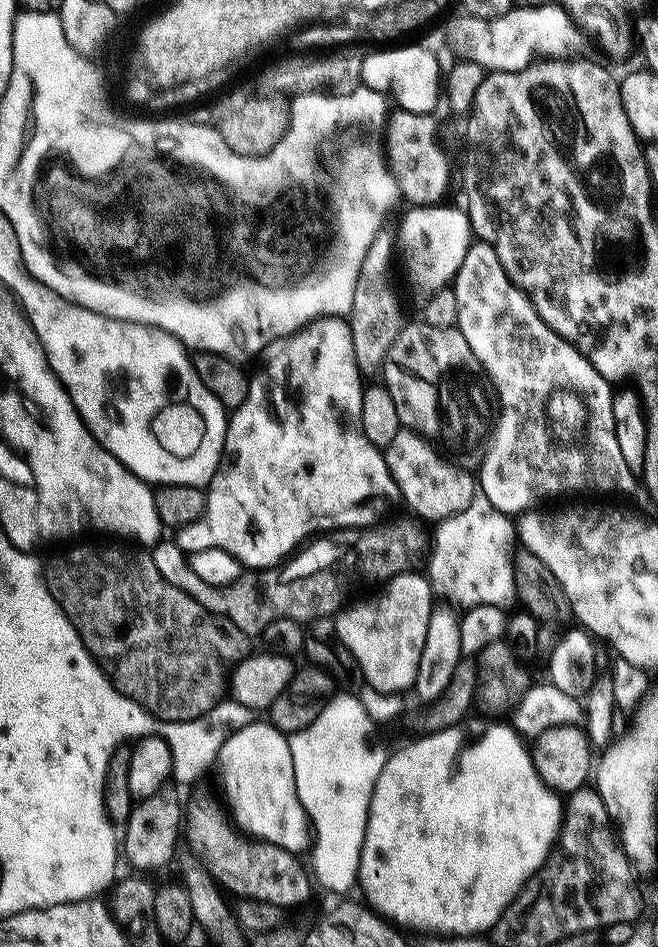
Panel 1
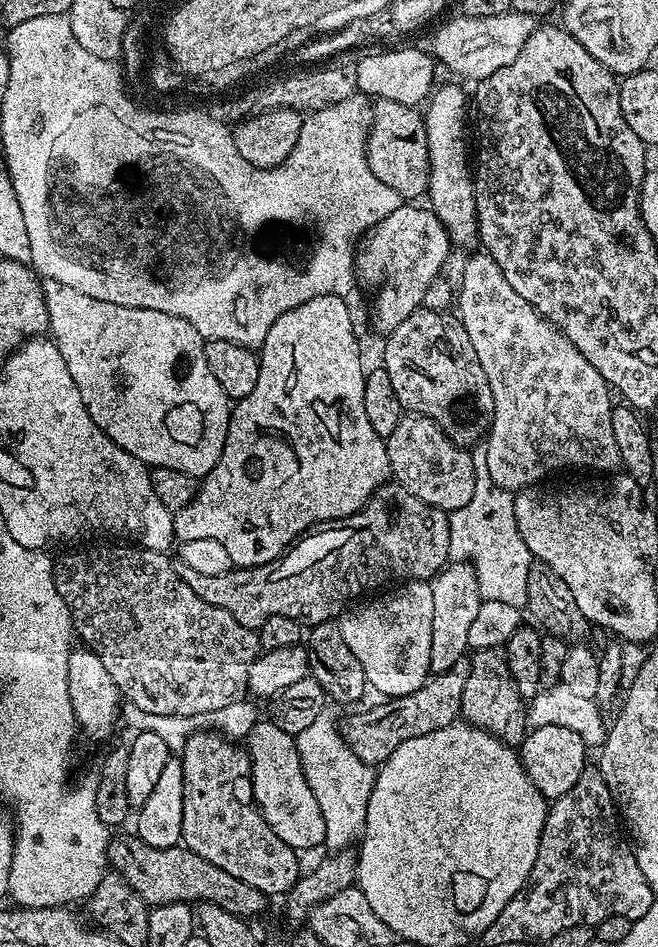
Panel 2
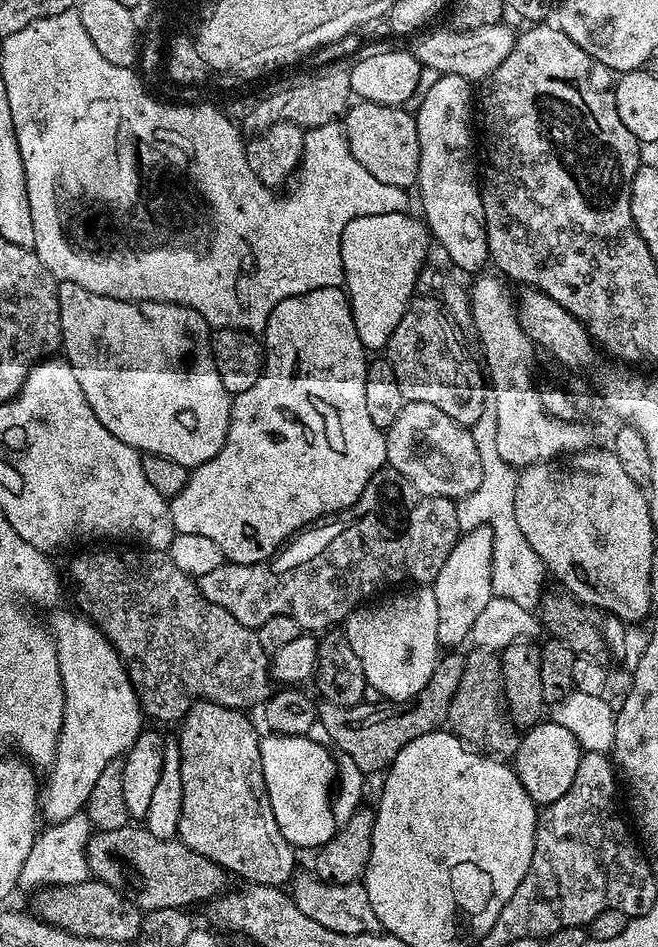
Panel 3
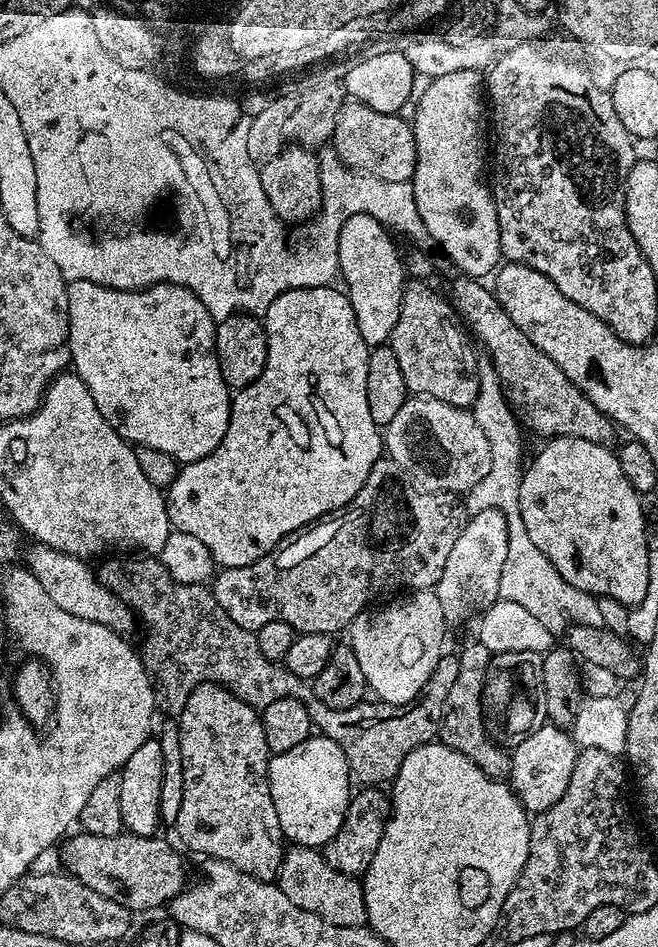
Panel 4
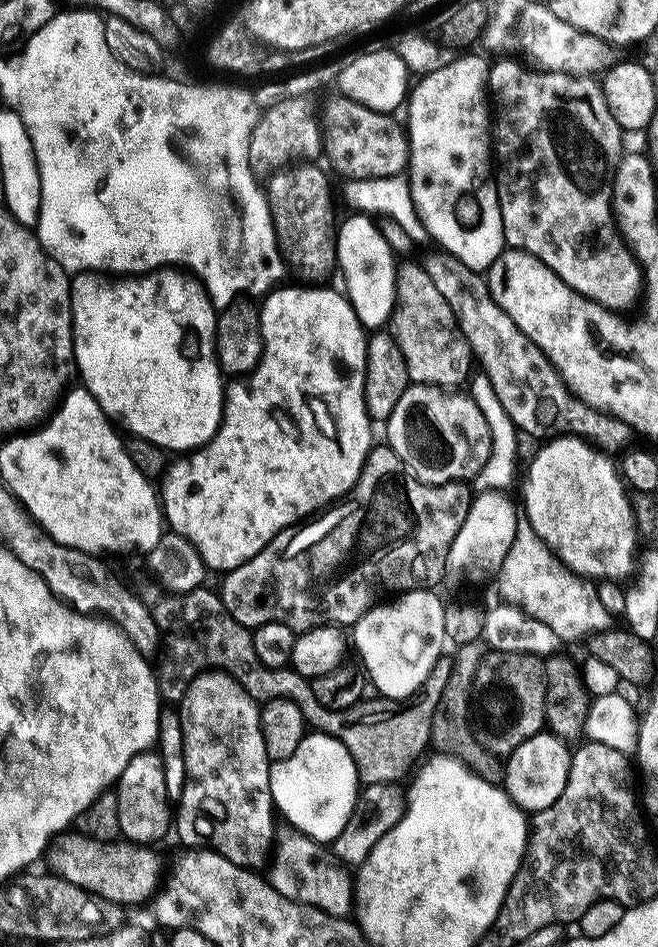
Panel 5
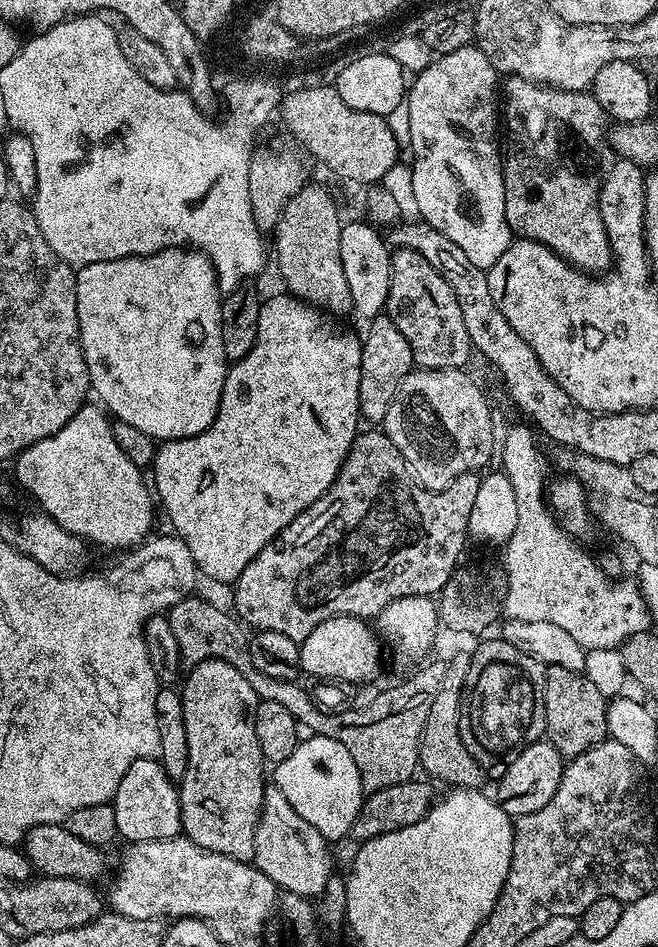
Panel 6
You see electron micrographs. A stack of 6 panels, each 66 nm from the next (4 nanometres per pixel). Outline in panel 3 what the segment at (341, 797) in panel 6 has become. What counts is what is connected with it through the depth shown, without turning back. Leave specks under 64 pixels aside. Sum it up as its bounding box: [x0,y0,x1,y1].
[260,735,338,850]

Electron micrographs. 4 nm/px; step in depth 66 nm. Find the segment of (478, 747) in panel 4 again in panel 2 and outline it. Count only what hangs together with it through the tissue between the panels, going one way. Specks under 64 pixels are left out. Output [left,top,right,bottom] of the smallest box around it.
[462,648,526,749]

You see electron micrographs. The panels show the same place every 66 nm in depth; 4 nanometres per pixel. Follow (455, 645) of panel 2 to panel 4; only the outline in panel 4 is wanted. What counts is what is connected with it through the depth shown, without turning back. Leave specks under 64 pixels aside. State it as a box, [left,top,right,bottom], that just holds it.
[434,508,507,622]

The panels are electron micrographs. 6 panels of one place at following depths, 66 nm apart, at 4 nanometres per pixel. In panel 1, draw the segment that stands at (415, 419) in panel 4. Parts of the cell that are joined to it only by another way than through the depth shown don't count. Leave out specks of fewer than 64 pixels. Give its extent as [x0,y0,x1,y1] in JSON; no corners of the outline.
[383,427,478,522]

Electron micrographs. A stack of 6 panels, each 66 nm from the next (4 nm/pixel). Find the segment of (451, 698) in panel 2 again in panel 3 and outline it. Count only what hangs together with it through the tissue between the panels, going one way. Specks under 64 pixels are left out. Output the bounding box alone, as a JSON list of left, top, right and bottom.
[318,650,465,774]

